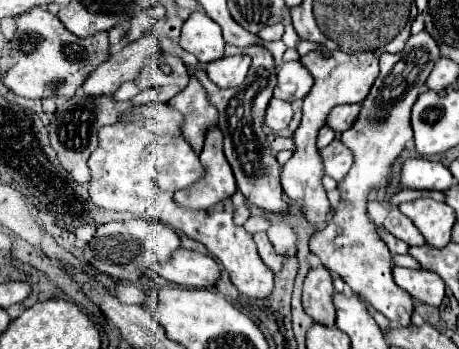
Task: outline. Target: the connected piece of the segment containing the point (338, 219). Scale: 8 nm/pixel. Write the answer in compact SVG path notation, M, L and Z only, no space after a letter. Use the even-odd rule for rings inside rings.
M424 30L410 36L404 50L394 56L380 56L380 76L376 78L368 98L362 102L356 124L340 136L342 144L354 154L354 164L346 178L338 184L340 204L334 208L332 218L324 230L316 230L310 236L310 250L322 260L322 264L336 272L358 296L382 312L394 326L408 326L414 310L412 298L396 286L392 280L392 254L384 240L378 236L378 228L368 218L368 202L372 190L382 190L392 180L392 166L402 154L404 144L412 138L410 110L416 102L424 80L428 78L434 62L440 58L436 42Z

